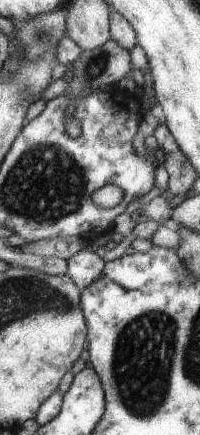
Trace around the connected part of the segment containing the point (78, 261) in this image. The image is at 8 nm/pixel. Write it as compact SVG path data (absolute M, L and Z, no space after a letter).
M82 248L78 253L67 260L67 274L80 288L90 285L104 269L105 262L96 252Z

